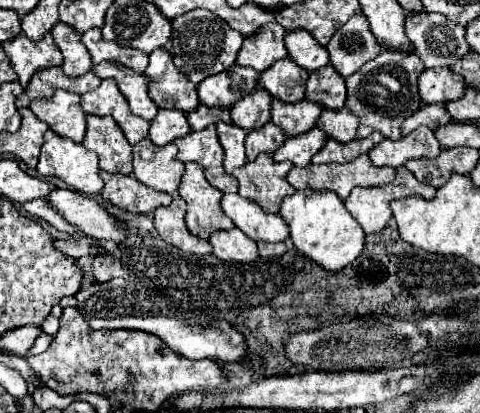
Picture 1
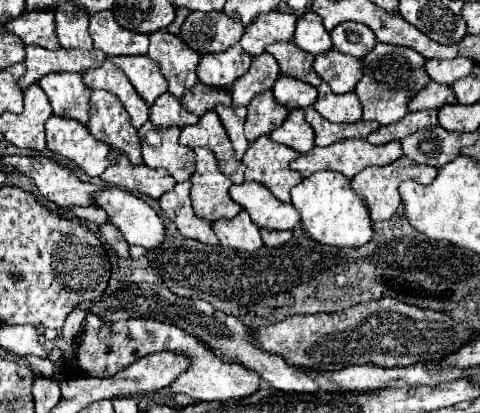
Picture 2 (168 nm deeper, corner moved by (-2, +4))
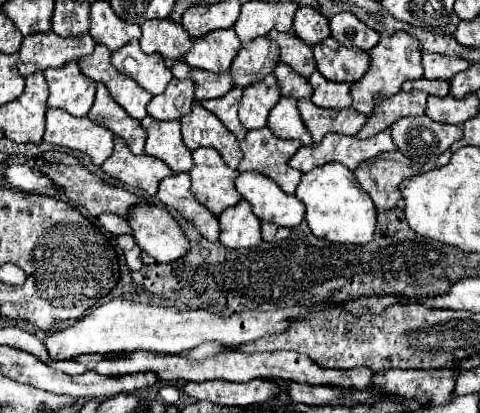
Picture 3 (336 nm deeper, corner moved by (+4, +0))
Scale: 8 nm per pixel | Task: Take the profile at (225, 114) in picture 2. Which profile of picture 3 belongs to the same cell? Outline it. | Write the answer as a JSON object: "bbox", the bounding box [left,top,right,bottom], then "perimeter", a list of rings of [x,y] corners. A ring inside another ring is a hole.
{"bbox":[200,88,246,140],"perimeter":[[[232,88],[228,94],[224,94],[222,98],[212,98],[212,100],[202,100],[200,106],[204,106],[206,110],[210,110],[212,114],[216,114],[220,118],[220,122],[238,136],[238,140],[242,140],[246,136],[246,128],[240,124],[238,120],[238,102],[240,102],[242,90]]]}

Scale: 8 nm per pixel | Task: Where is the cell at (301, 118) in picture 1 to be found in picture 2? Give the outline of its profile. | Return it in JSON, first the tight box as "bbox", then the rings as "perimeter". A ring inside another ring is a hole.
{"bbox":[272,76,316,110],"perimeter":[[[280,76],[272,88],[274,98],[286,110],[306,110],[316,102],[316,88],[290,76]]]}

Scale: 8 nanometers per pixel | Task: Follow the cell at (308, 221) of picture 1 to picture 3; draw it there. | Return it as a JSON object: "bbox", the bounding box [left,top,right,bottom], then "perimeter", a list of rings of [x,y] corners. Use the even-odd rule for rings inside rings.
{"bbox":[296,162,378,244],"perimeter":[[[328,162],[326,166],[306,172],[300,186],[296,188],[296,196],[306,206],[306,222],[314,236],[340,244],[366,244],[372,240],[378,214],[376,206],[360,188],[354,172],[346,170],[346,166],[340,162]]]}

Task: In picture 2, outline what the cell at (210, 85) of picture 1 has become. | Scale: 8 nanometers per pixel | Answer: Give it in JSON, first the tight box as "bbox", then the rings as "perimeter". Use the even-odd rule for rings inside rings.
{"bbox":[198,44,252,88],"perimeter":[[[236,44],[232,50],[220,52],[220,54],[206,54],[200,58],[198,64],[198,82],[212,88],[230,88],[236,78],[240,78],[252,60],[248,54]]]}

